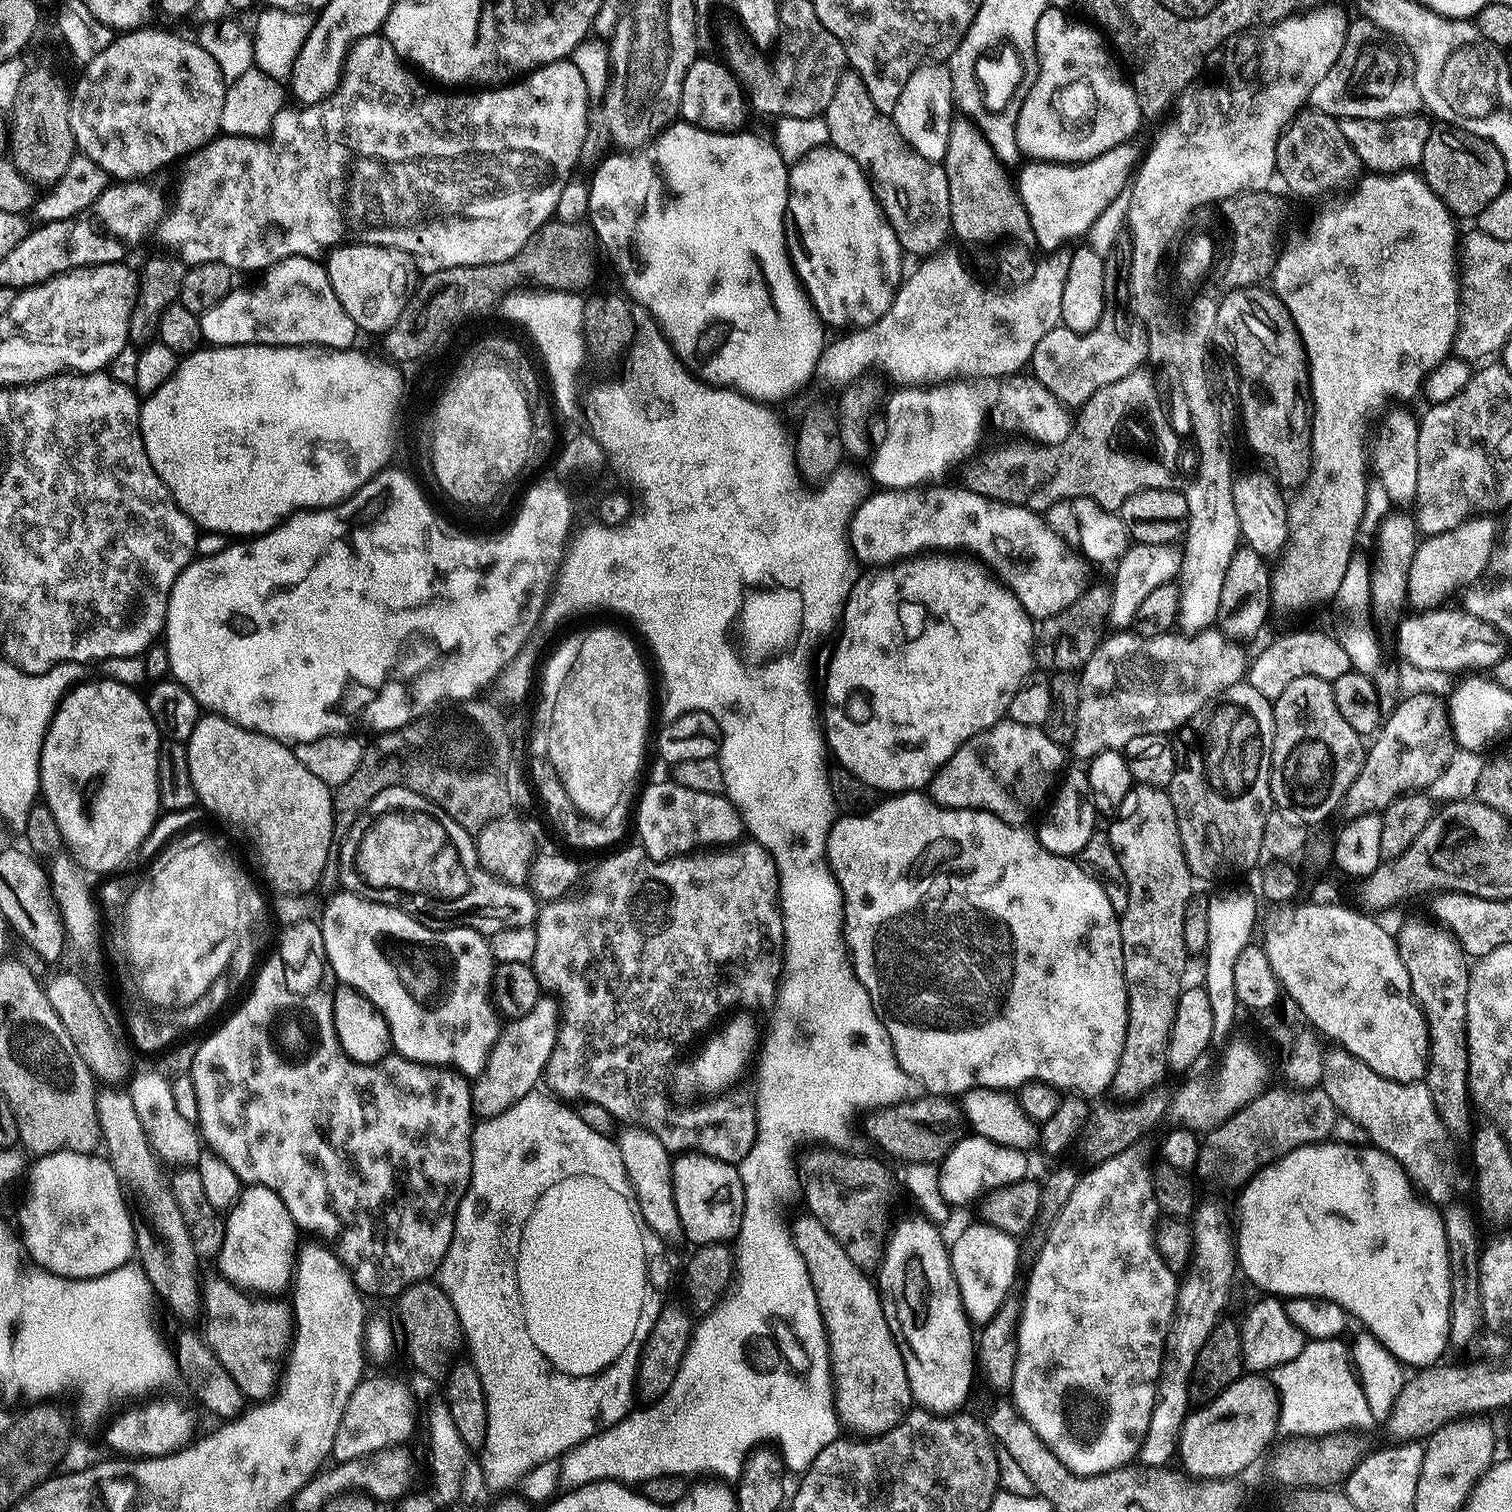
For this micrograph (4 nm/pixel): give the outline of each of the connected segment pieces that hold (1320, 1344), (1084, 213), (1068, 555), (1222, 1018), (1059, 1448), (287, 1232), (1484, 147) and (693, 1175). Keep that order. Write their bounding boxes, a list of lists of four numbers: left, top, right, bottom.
[[1270,1339,1373,1437],[1018,143,1138,250],[848,482,1089,622],[1202,888,1259,1048],[1010,1147,1178,1476],[218,1185,296,1298],[1418,126,1509,217],[672,1152,745,1245]]

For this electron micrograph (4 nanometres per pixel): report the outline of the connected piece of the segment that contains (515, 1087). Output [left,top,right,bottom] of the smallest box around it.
[471,994,560,1118]

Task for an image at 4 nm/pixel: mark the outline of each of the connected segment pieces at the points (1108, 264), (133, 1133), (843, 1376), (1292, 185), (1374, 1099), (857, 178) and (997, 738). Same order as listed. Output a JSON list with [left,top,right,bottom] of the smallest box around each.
[[1030,234,1150,406],[96,1090,202,1321],[791,1214,913,1438],[1275,110,1362,196],[1322,1046,1456,1206],[788,146,902,330],[930,719,1065,825]]

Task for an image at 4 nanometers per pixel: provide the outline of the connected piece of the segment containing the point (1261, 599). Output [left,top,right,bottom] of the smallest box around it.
[1215,546,1270,642]

